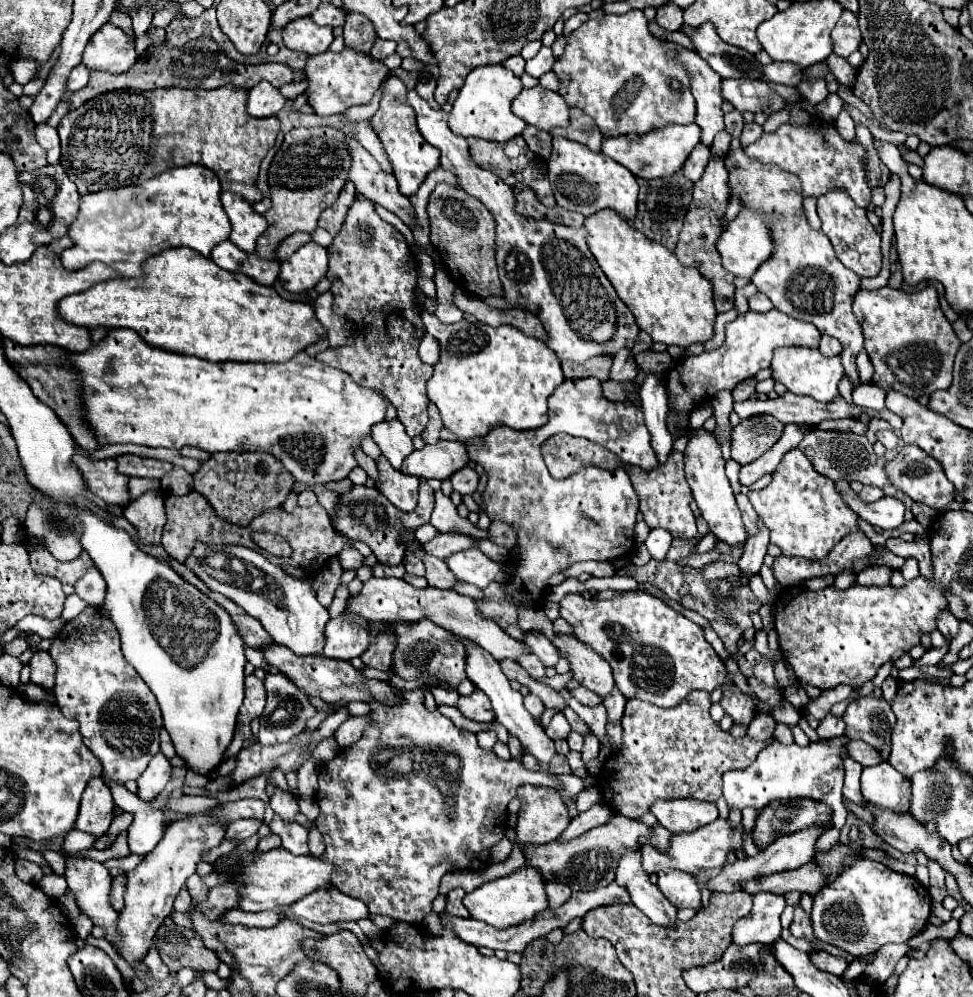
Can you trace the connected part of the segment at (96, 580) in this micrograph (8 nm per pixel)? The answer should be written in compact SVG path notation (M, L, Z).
M90 567L90 569L84 573L84 577L78 579L78 583L76 583L76 593L78 593L84 601L88 601L90 605L94 605L94 607L98 607L98 605L102 603L104 591L106 591L106 583L104 583L104 579L102 579L102 575L98 573L96 567Z

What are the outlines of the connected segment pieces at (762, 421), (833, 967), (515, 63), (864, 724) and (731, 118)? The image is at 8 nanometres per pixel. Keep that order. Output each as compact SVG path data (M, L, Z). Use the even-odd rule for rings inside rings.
M756 415L742 419L732 429L732 459L746 465L770 449L782 435L784 425L772 415Z
M826 951L812 953L810 957L812 957L812 963L814 963L818 969L822 969L822 971L826 971L826 973L832 973L832 975L838 975L838 977L840 977L840 975L844 973L844 969L848 967L848 961L846 961L844 957L834 957L834 955L826 953Z
M516 55L516 57L510 57L510 59L506 59L504 63L502 63L506 69L510 69L516 77L520 77L522 73L524 73L524 59L520 57L520 55Z
M874 695L852 701L842 719L846 723L848 739L862 739L878 751L890 743L890 735L896 725L890 705Z
M733 110L724 115L725 130L731 135L732 138L740 138L744 121L742 113Z

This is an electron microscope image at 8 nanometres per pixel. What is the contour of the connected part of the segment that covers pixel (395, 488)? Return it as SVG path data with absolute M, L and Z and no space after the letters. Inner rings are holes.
M384 457L378 461L380 481L376 487L388 501L398 507L400 511L412 511L418 505L418 477L404 475L402 471L396 471Z

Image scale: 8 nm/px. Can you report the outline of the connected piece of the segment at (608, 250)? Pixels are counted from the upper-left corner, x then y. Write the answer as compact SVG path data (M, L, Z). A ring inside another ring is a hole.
M602 209L584 221L588 245L598 265L614 285L618 297L634 313L636 323L654 343L688 347L696 341L708 341L714 335L716 309L712 301L712 285L698 269L682 267L672 251L650 241L644 233L630 227L612 209Z

